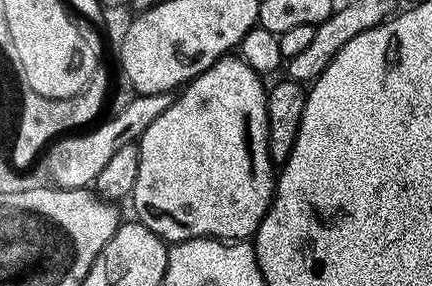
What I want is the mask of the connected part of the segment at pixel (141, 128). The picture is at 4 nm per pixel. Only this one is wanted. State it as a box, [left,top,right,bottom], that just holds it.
[49,92,172,188]

